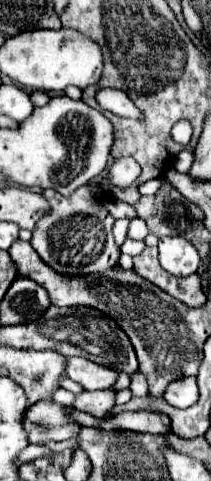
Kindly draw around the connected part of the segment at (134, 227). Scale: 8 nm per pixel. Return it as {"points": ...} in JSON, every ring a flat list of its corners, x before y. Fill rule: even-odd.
{"points":[[134,218,134,220,130,220,128,237,134,238,134,240,144,240,146,234,148,234,148,228,146,228,146,222,144,222,142,218]]}

